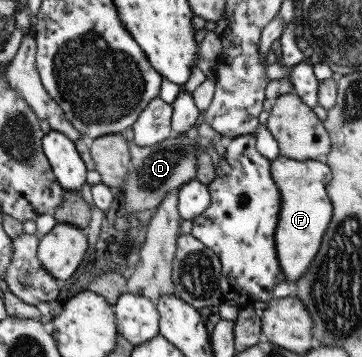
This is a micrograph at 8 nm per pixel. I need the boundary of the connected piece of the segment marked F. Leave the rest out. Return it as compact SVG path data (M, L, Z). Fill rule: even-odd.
M277 156L270 161L270 176L280 195L280 208L274 233L277 263L286 277L286 282L294 282L311 265L329 223L331 202L324 189L331 172L321 158L294 160Z

